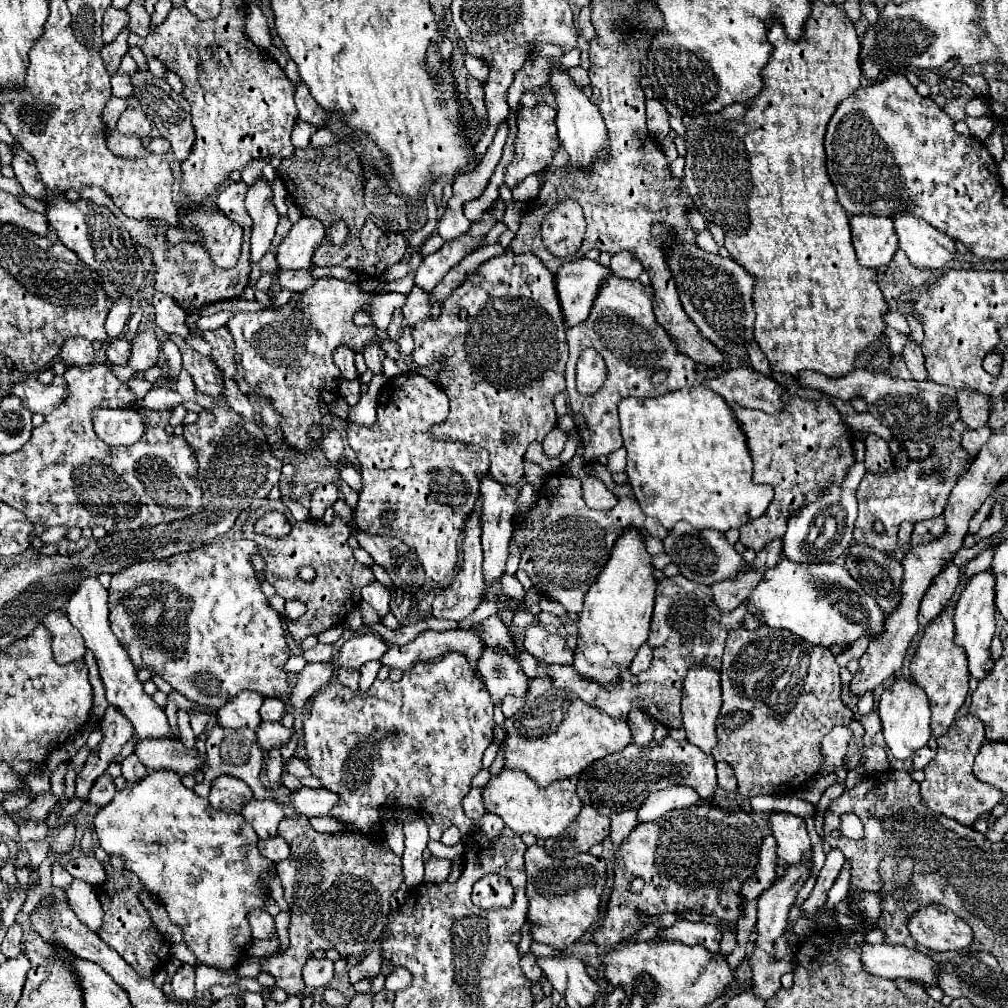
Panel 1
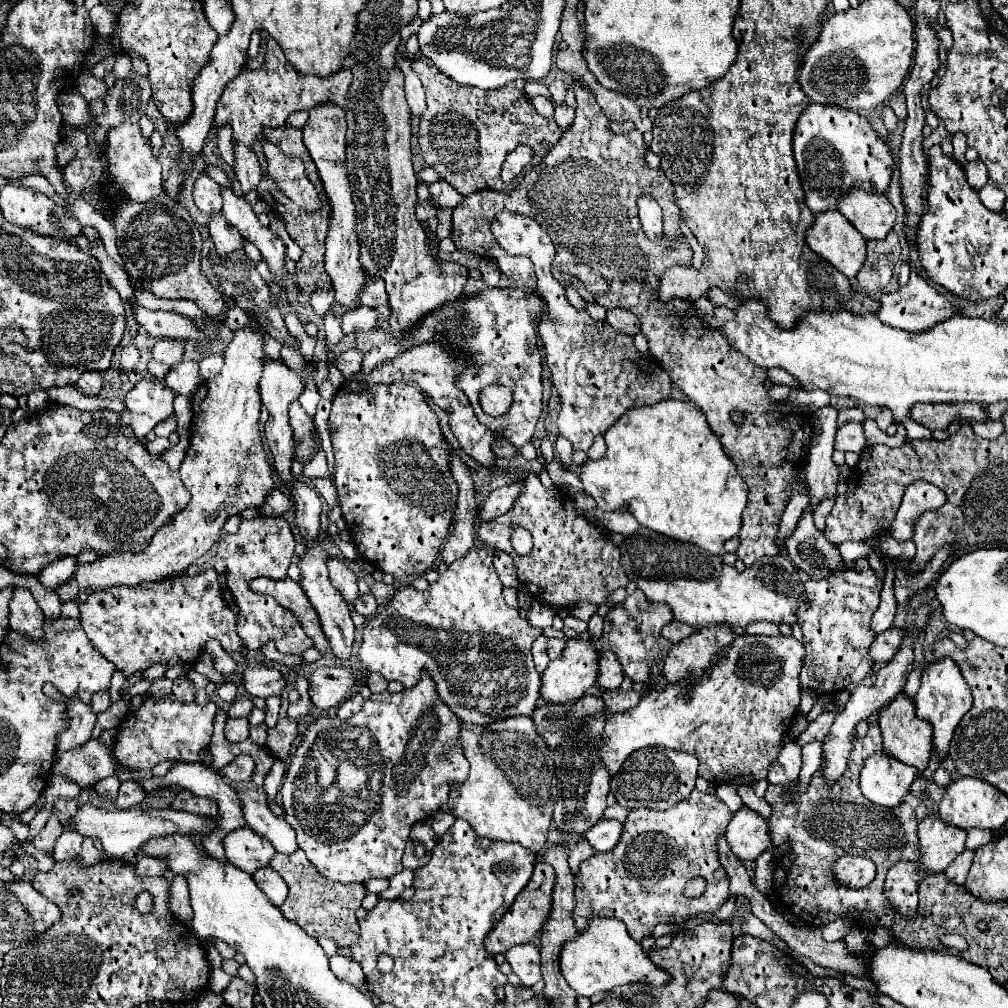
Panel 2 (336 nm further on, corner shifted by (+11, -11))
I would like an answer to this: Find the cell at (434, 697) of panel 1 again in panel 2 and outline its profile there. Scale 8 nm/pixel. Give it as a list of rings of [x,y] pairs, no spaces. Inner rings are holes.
[[[421,672],[421,680],[409,690],[371,694],[351,720],[341,720],[331,714],[313,718],[291,756],[291,770],[287,770],[281,786],[281,806],[285,810],[285,820],[297,832],[299,848],[315,864],[319,874],[349,884],[367,882],[371,878],[391,878],[403,870],[401,856],[411,826],[437,812],[441,804],[449,800],[451,784],[455,782],[461,786],[469,776],[469,762],[461,752],[461,724],[455,712],[439,700],[429,672]],[[339,760],[367,760],[367,784],[351,790],[337,790],[339,774],[345,776],[345,770],[339,770]]]

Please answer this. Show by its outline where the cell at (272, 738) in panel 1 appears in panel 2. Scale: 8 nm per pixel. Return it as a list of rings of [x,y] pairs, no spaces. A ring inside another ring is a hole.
[[[237,718],[237,720],[227,720],[225,726],[225,736],[231,742],[243,742],[249,738],[250,724],[245,718]]]

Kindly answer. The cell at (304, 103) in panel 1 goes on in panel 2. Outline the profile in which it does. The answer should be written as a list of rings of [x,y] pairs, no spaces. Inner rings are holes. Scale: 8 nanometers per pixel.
[[[319,104],[309,110],[309,120],[303,128],[303,142],[317,164],[319,176],[325,184],[325,192],[331,202],[331,226],[327,234],[327,252],[325,252],[325,270],[333,282],[335,300],[345,308],[353,310],[361,306],[359,294],[365,284],[365,274],[359,264],[359,242],[355,234],[355,204],[351,200],[351,188],[345,168],[345,112],[335,104]]]

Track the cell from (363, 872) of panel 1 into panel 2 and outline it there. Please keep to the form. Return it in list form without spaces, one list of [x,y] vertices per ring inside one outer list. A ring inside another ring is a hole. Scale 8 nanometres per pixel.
[[[297,850],[289,856],[285,854],[275,854],[271,860],[271,868],[277,870],[283,880],[289,886],[289,896],[287,900],[279,906],[283,916],[295,924],[299,924],[311,938],[331,938],[337,942],[337,946],[353,946],[359,940],[359,928],[357,928],[357,918],[355,912],[361,906],[361,900],[365,898],[365,886],[363,884],[341,884],[341,882],[331,882],[325,876],[321,876],[313,864],[307,860],[305,852]]]

